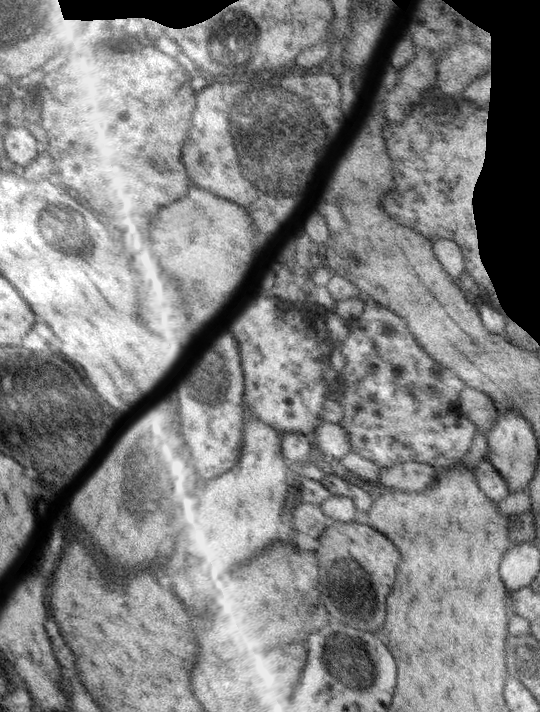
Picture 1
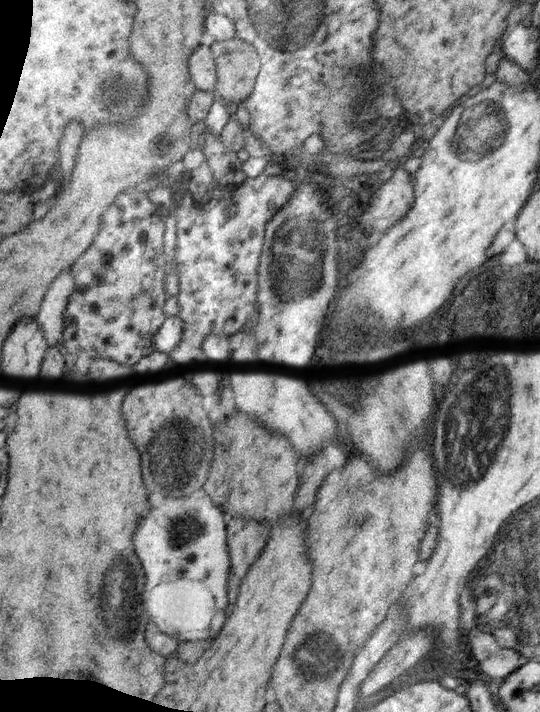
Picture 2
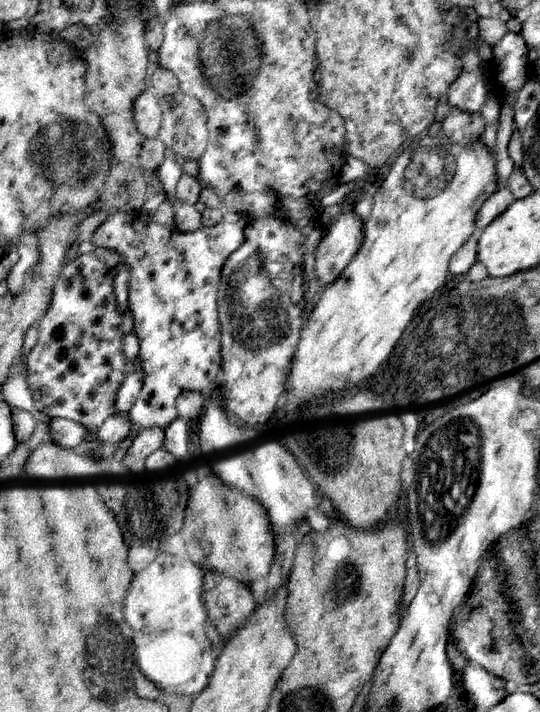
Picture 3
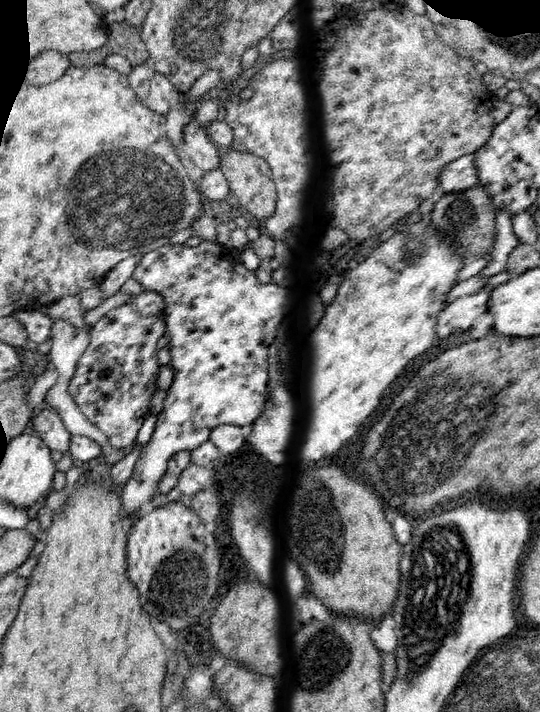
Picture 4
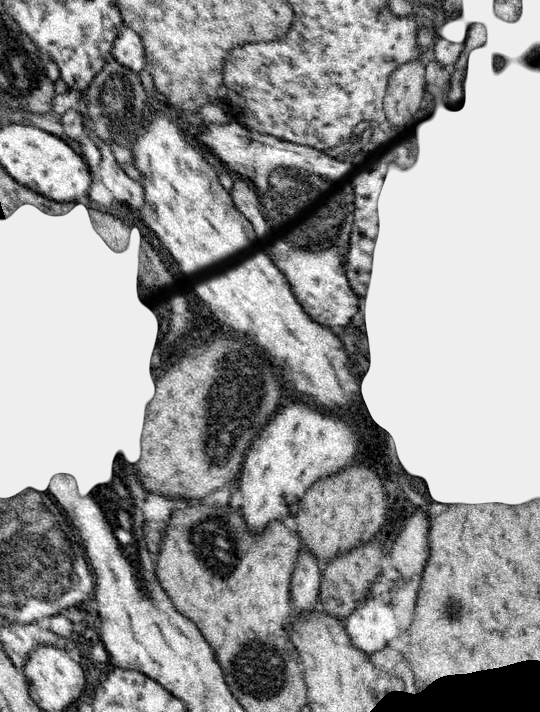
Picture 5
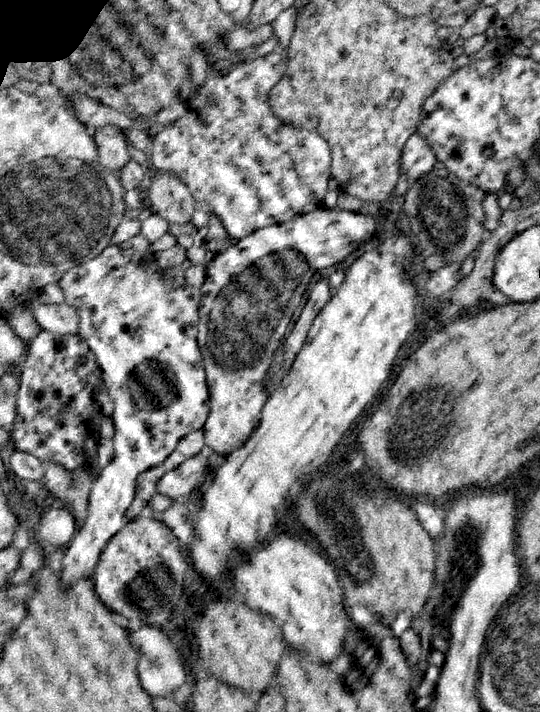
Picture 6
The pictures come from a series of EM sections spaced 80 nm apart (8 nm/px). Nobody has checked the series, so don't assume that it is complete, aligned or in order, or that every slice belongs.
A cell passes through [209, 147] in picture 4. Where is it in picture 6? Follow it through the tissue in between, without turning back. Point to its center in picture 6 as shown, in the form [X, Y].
[110, 140]

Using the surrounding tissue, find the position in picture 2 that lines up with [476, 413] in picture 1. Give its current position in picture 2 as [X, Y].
[63, 302]

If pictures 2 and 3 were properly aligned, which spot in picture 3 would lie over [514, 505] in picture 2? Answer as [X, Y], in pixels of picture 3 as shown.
[493, 535]

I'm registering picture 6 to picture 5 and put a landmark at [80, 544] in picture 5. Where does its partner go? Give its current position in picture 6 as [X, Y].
[477, 657]

